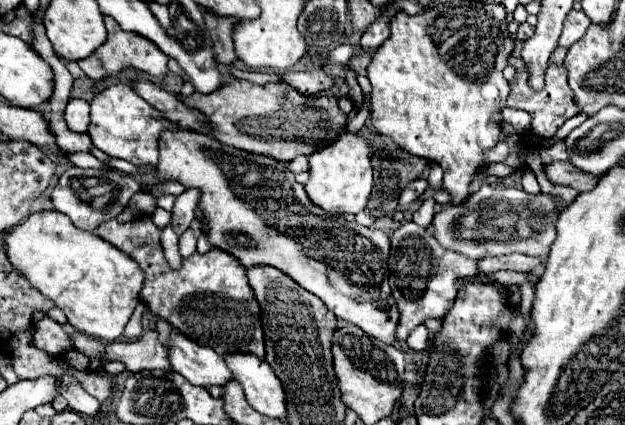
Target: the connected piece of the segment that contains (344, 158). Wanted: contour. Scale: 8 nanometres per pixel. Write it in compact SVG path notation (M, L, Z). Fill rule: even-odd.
M344 130L332 144L310 154L308 162L310 162L312 176L310 176L308 184L304 186L310 200L330 214L362 212L366 206L366 200L370 198L370 192L372 192L374 170L370 164L370 156L372 156L372 148L370 148L368 140L362 138L360 134L354 134L348 130Z

